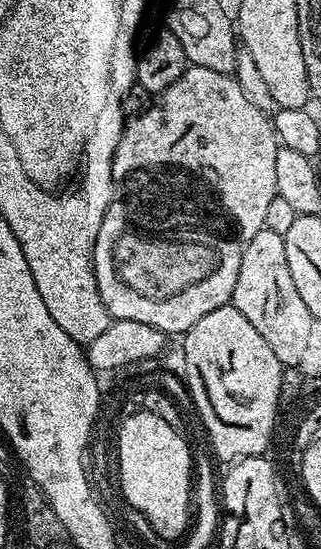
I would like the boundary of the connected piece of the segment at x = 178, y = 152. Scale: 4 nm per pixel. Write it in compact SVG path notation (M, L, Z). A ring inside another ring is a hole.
M189 66L174 86L159 93L158 100L160 104L149 103L143 112L133 115L125 123L110 161L112 172L128 172L128 168L136 168L136 164L152 164L152 160L180 160L180 164L208 168L208 172L220 180L220 192L224 192L221 206L232 221L243 227L243 237L254 238L258 230L265 228L266 210L277 196L274 158L278 141L269 113L258 110L258 106L242 94L242 86L238 86L235 75L206 66Z

